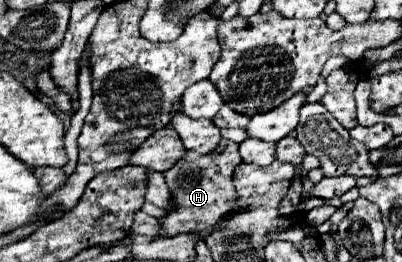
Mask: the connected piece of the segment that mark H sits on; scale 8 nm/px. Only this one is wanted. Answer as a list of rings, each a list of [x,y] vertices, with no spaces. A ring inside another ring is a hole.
[[[222,138],[222,144],[218,144],[218,148],[210,156],[188,150],[186,156],[172,168],[172,172],[164,172],[178,208],[160,220],[164,226],[162,236],[174,236],[182,232],[210,232],[214,224],[236,214],[238,204],[234,204],[234,200],[238,198],[238,194],[232,184],[232,174],[240,162],[242,156],[238,152],[238,144]]]

